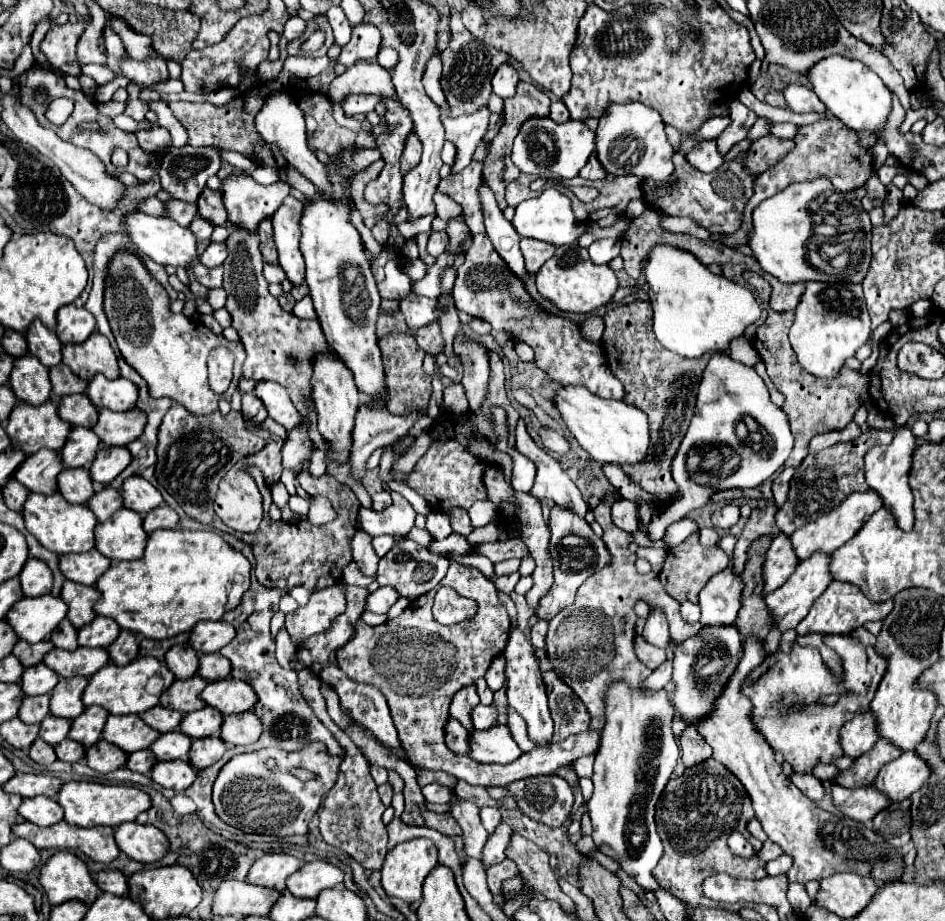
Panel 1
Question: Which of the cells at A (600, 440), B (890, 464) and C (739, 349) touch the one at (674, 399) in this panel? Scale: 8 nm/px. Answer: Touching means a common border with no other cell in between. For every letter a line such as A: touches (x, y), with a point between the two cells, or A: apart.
A: touches (648, 431)
B: apart
C: apart

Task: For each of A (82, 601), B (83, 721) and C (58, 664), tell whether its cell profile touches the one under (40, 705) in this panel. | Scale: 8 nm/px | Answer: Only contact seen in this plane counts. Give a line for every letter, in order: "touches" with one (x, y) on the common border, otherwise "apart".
A: apart
B: apart
C: apart

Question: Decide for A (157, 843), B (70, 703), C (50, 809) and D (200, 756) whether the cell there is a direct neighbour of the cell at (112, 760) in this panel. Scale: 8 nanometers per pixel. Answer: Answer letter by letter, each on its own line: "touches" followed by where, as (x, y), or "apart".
A: apart
B: apart
C: apart
D: apart

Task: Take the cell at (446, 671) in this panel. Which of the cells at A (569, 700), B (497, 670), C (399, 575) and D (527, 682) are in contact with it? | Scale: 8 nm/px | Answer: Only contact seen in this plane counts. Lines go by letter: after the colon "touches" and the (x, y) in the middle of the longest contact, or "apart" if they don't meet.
A: touches (568, 736)
B: touches (490, 663)
C: touches (425, 593)
D: touches (507, 640)

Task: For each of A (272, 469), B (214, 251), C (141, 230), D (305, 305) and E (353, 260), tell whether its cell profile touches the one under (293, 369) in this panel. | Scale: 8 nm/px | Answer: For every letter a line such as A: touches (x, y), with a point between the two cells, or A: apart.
A: touches (281, 455)
B: touches (225, 255)
C: touches (222, 276)
D: touches (301, 317)
E: touches (323, 334)

